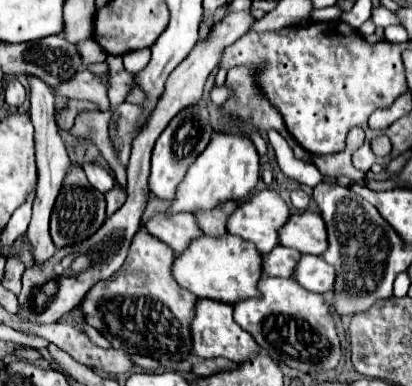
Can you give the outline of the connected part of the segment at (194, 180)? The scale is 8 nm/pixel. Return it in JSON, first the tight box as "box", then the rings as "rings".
{"box":[166,134,260,216],"rings":[[[216,134],[210,140],[208,148],[200,154],[200,158],[190,166],[184,180],[180,182],[176,198],[166,208],[166,214],[168,216],[178,212],[194,214],[198,210],[214,210],[218,204],[224,204],[228,200],[244,200],[258,182],[258,170],[260,156],[248,138],[234,134]]]}

